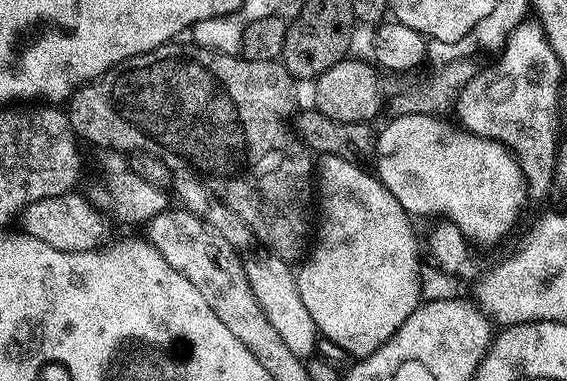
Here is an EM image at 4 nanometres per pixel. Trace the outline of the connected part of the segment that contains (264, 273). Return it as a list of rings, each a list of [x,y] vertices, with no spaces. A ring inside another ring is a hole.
[[[260,253],[257,259],[252,259],[249,263],[245,262],[243,268],[258,305],[263,309],[270,325],[278,331],[282,341],[293,347],[296,356],[300,359],[307,360],[315,356],[318,332],[314,325],[314,317],[310,317],[306,305],[302,305],[302,297],[298,297],[298,285],[293,268],[283,263],[278,256],[267,253]]]

